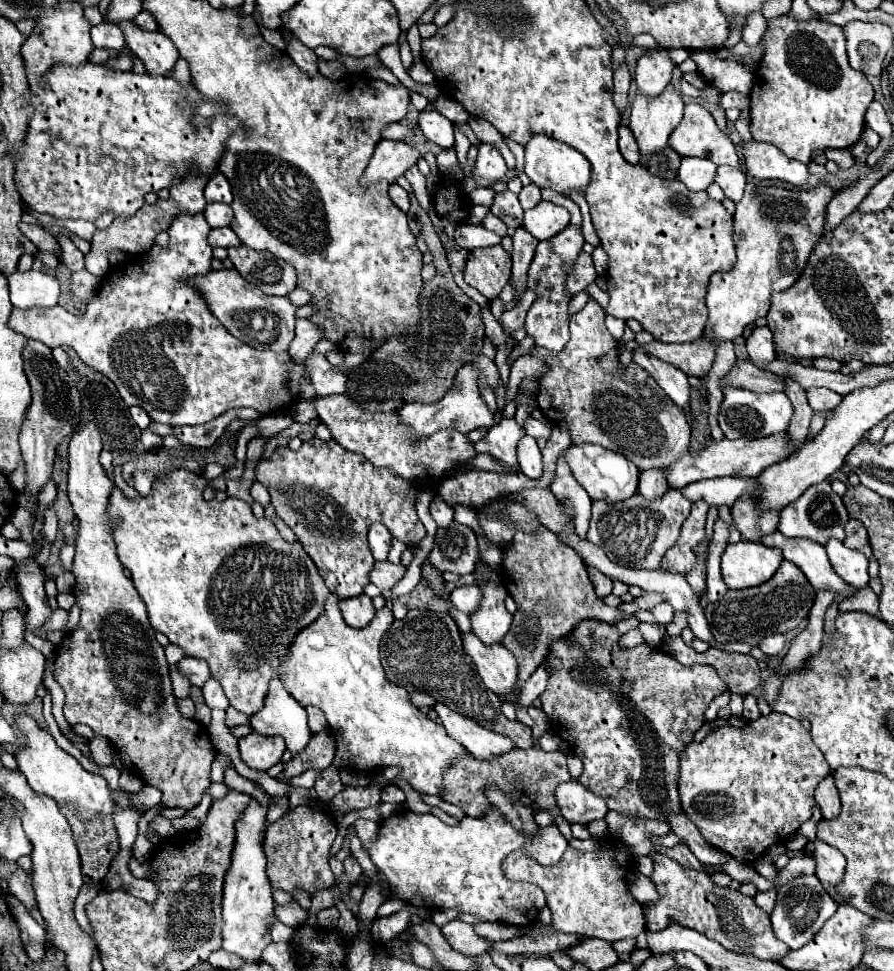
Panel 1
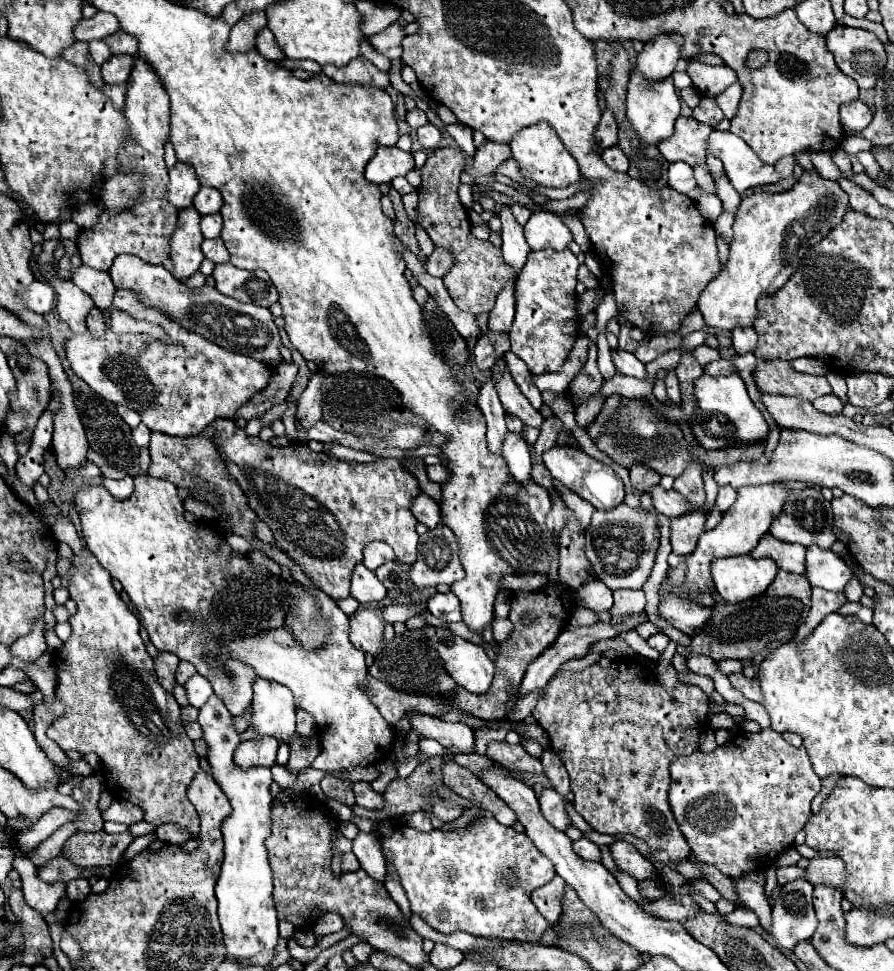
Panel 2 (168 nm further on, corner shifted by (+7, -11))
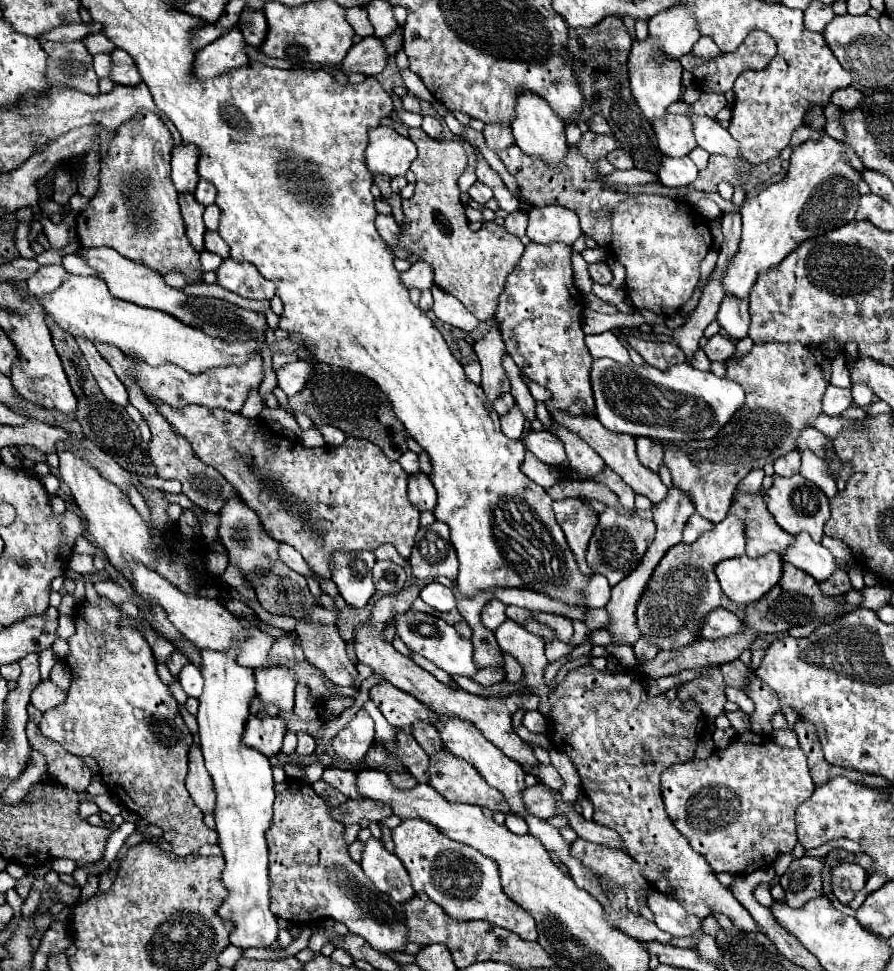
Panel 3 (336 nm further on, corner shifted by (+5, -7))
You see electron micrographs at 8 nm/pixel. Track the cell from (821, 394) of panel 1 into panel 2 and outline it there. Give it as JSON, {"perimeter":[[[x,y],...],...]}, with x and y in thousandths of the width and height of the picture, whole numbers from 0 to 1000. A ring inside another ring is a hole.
{"perimeter":[[[924,406],[924,408],[919,408],[919,410],[915,410],[913,414],[911,414],[911,418],[917,422],[917,424],[922,424],[922,426],[940,426],[942,424],[942,420],[944,420],[944,414],[940,412],[940,410],[935,410],[933,406]]]}

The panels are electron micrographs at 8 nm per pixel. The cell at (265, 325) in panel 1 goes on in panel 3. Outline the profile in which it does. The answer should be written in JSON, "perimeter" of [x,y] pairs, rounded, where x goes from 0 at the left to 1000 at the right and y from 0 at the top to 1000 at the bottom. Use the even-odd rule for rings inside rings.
{"perimeter":[[[92,255],[89,264],[112,282],[121,299],[134,309],[141,309],[161,317],[172,317],[179,321],[190,321],[190,325],[204,330],[206,334],[217,334],[217,338],[226,338],[226,342],[230,342],[233,346],[244,346],[257,352],[275,352],[275,350],[298,352],[300,334],[293,321],[282,321],[246,307],[213,305],[206,299],[188,295],[181,282],[172,280],[170,276],[163,276],[161,272],[152,272],[145,266],[139,266],[125,255]]]}

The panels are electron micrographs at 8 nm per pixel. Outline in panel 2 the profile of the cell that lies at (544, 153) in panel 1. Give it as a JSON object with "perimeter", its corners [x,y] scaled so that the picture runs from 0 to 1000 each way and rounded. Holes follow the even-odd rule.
{"perimeter":[[[602,126],[582,134],[577,140],[573,140],[570,152],[573,152],[573,163],[582,167],[586,181],[604,192],[631,194],[649,183],[649,173],[644,163],[633,154],[629,144],[622,140],[620,132],[615,132],[611,126]]]}

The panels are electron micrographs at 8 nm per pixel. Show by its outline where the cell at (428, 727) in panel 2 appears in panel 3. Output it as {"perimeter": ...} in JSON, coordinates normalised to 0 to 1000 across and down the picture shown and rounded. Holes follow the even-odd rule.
{"perimeter":[[[427,702],[418,706],[414,711],[414,721],[425,729],[430,739],[447,752],[459,750],[468,742],[485,746],[485,748],[490,746],[488,733],[483,733],[477,725],[472,725],[463,717],[438,706],[436,702]]]}

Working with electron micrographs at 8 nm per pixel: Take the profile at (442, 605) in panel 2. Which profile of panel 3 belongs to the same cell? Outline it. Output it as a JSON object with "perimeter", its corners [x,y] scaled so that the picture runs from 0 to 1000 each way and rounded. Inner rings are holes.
{"perimeter":[[[481,599],[479,604],[474,604],[474,608],[470,610],[470,616],[483,626],[488,626],[490,630],[503,630],[512,626],[508,610],[490,599]]]}

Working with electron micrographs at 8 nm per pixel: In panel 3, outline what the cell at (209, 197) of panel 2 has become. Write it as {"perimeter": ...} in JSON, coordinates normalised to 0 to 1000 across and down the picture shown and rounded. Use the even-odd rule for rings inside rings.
{"perimeter":[[[224,185],[221,192],[219,192],[217,202],[219,202],[219,206],[221,206],[226,212],[235,212],[235,210],[239,210],[239,206],[242,206],[242,194],[239,194],[235,187]]]}

